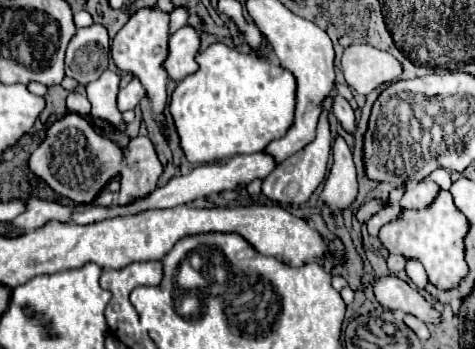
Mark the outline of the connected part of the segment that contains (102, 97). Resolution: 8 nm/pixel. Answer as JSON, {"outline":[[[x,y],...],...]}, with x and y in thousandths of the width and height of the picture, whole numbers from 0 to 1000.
{"outline":[[[223,201],[202,235],[189,235],[181,246],[185,287],[194,298],[194,332],[215,338],[240,361],[261,355],[253,315],[244,309],[244,269],[248,269],[248,241],[253,218]]]}

